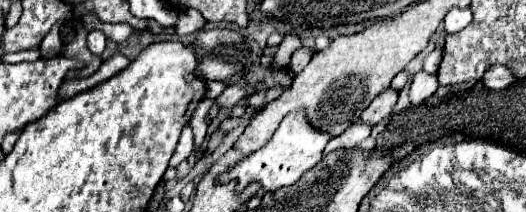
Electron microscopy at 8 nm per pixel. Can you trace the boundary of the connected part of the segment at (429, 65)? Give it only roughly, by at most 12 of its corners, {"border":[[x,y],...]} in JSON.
{"border":[[438,48],[424,60],[426,72],[438,72],[442,50]]}

